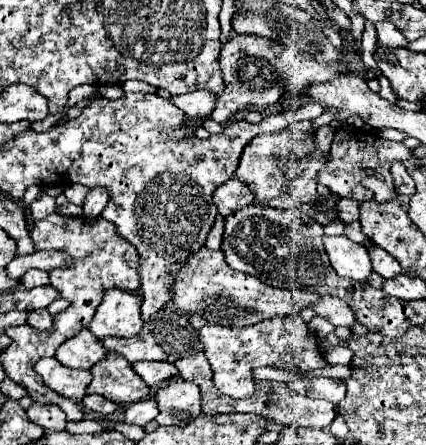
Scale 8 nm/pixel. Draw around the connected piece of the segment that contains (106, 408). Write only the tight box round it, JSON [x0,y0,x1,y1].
[83,394,117,414]

